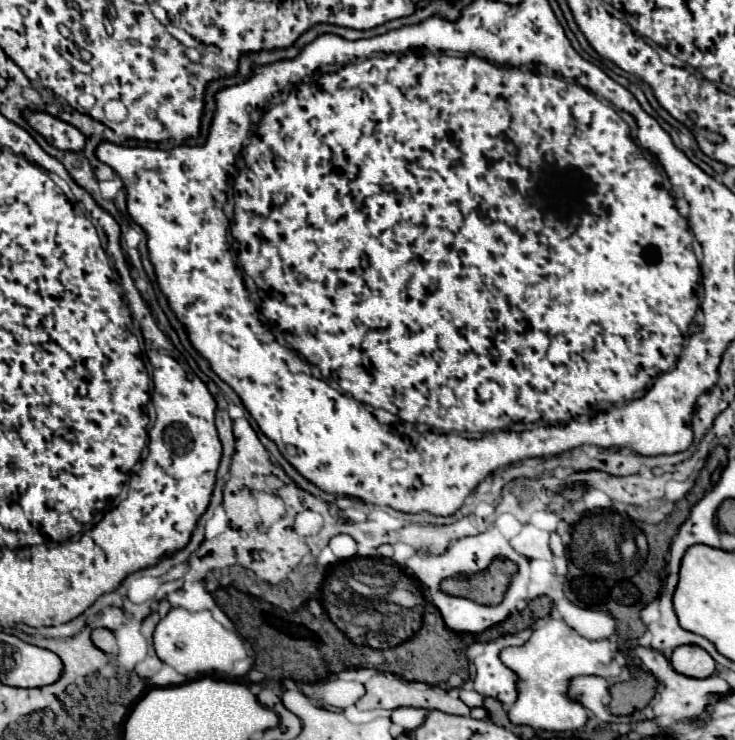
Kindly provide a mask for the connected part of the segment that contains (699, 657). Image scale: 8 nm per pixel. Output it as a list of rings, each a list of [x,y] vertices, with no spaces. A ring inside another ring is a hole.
[[[680,646],[672,652],[672,668],[690,678],[708,678],[714,674],[712,656],[700,646]]]

